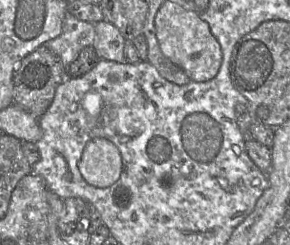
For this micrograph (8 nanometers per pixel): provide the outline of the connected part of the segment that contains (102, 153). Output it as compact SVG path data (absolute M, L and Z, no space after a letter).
M105 138L90 140L82 153L78 169L83 179L96 188L114 184L121 173L121 157L118 149Z

